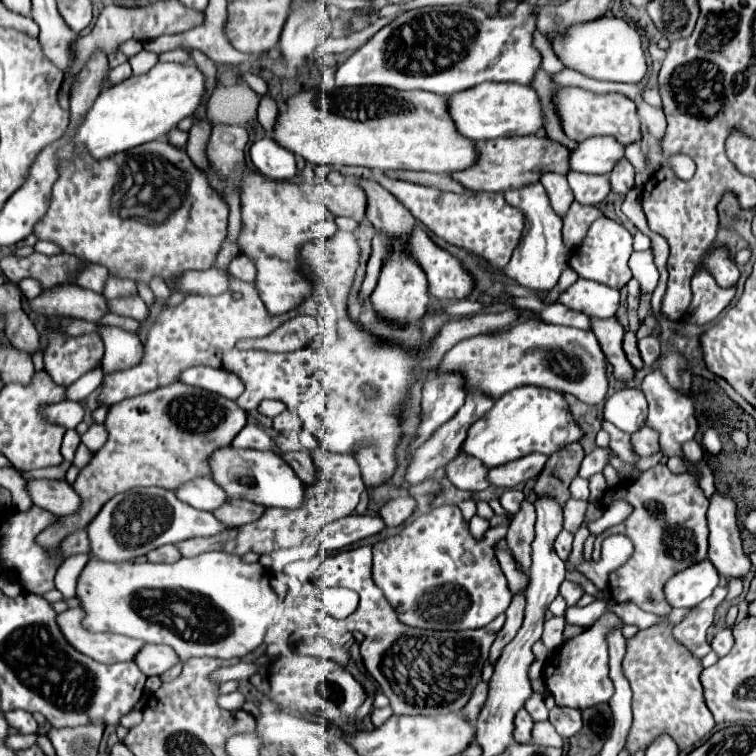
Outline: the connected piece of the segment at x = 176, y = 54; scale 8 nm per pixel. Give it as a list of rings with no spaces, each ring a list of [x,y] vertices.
[[[176,49],[176,51],[166,51],[160,55],[160,61],[180,61],[180,63],[186,63],[190,61],[190,53],[183,49]]]

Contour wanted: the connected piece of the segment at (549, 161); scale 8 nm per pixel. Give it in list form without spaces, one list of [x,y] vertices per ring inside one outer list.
[[[526,135],[526,137],[506,137],[506,139],[492,139],[484,143],[476,143],[476,153],[478,159],[472,167],[464,171],[456,171],[450,177],[462,183],[462,187],[472,189],[472,191],[508,191],[508,189],[518,189],[528,183],[534,183],[540,179],[544,171],[556,171],[556,173],[568,173],[568,149],[562,147],[560,143],[550,141],[548,137],[536,137],[536,135]]]

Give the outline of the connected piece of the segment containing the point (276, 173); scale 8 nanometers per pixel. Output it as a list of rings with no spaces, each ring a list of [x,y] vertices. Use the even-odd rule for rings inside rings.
[[[264,137],[250,147],[250,159],[254,167],[268,179],[288,181],[298,173],[294,155],[274,143],[270,137]]]

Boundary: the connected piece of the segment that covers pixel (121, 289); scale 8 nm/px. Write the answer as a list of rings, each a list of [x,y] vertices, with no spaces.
[[[108,277],[106,289],[104,289],[104,295],[108,299],[120,299],[120,297],[128,297],[132,293],[136,293],[136,283],[128,281],[128,279],[120,279],[120,277]]]

